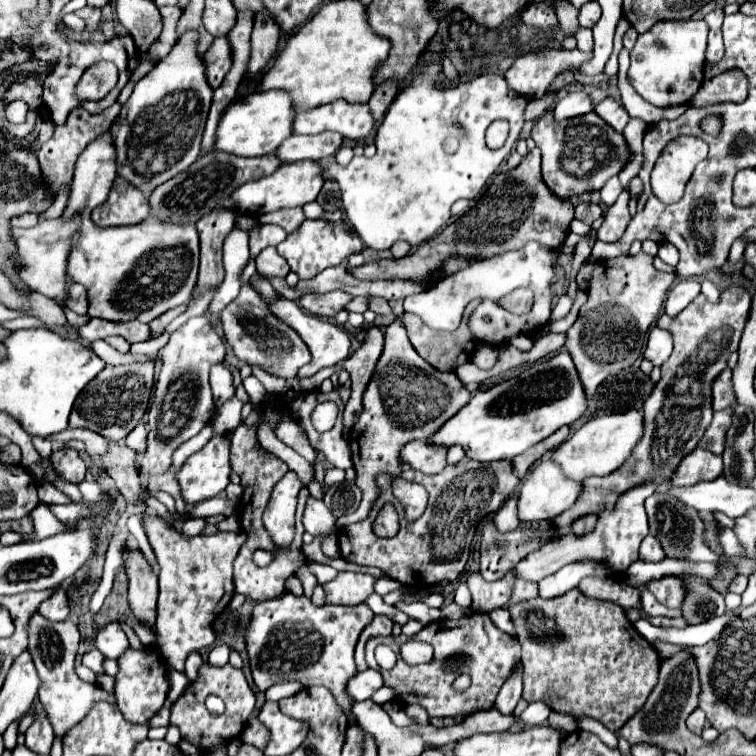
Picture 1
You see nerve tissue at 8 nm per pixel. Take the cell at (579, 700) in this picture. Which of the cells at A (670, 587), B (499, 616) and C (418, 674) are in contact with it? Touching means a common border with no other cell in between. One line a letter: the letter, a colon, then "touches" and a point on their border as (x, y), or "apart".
A: apart
B: touches (511, 620)
C: touches (521, 652)

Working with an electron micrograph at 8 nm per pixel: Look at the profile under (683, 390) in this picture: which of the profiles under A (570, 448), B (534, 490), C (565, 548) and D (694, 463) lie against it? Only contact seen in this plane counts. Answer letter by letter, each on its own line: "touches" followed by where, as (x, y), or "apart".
A: touches (627, 458)
B: touches (573, 504)
C: touches (625, 493)
D: touches (676, 467)

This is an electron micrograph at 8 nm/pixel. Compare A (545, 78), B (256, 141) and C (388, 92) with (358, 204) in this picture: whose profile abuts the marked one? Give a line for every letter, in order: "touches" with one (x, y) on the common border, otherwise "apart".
A: touches (514, 89)
B: apart
C: touches (390, 103)

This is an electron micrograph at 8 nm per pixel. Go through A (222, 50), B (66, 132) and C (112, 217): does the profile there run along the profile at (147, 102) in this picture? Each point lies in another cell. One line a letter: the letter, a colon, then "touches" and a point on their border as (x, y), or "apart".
A: touches (205, 72)
B: touches (116, 117)
C: touches (133, 185)

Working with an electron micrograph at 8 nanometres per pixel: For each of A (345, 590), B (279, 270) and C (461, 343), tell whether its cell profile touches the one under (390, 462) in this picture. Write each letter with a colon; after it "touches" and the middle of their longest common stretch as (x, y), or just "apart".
A: apart
B: apart
C: touches (417, 352)

